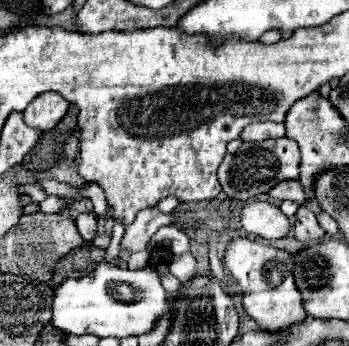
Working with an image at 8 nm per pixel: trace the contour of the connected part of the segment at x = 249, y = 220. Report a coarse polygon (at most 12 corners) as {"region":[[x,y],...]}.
{"region":[[270,202],[242,210],[246,232],[280,240],[292,222]]}

